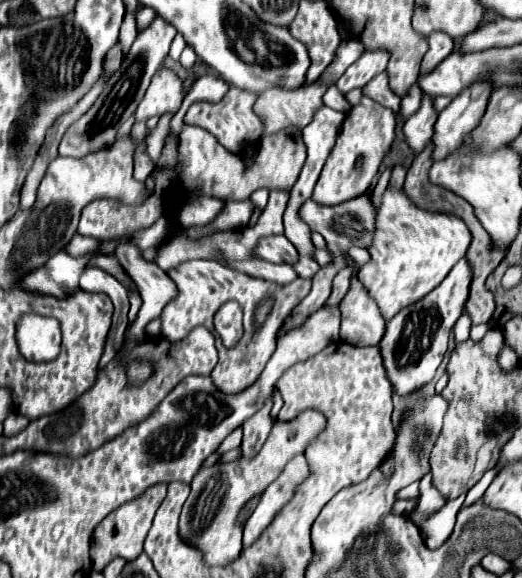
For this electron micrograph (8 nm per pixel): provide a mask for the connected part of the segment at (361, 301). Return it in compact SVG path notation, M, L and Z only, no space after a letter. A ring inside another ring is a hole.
M355 273L351 277L351 287L343 297L339 309L343 313L341 341L355 347L379 345L385 333L385 321L377 309L377 303L369 297Z

